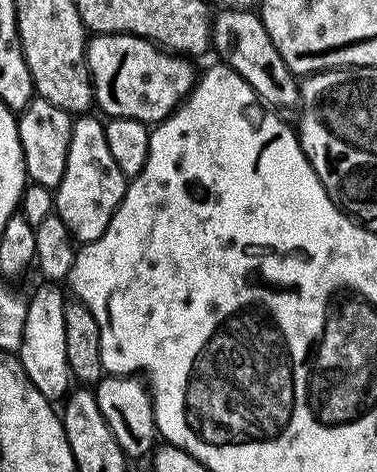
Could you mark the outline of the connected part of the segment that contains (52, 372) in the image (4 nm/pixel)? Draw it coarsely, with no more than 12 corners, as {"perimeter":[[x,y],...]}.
{"perimeter":[[42,282],[26,302],[17,352],[49,402],[64,400],[67,297]]}

